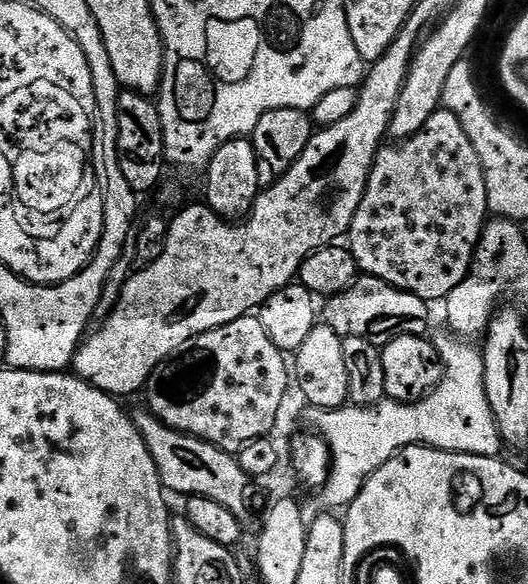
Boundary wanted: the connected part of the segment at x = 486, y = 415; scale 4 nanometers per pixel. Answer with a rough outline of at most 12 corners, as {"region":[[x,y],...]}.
{"region":[[434,336],[443,379],[418,403],[307,419],[331,448],[324,508],[346,509],[405,447],[496,458],[482,350]]}

